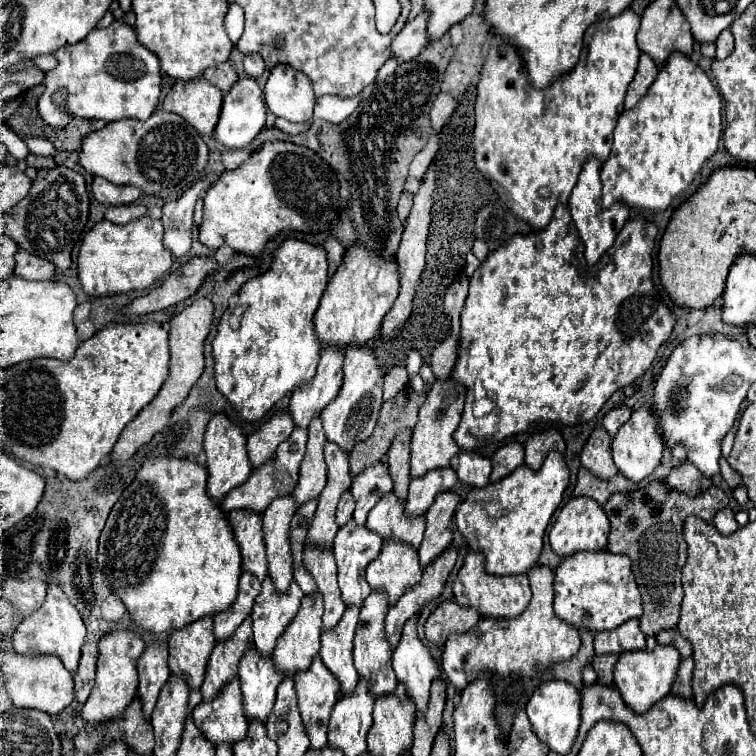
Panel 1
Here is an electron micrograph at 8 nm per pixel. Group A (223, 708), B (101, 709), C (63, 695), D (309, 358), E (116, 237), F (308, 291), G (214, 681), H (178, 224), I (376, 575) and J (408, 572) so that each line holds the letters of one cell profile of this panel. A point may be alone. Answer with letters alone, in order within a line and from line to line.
A
B
C
D F
E
G
H
I J

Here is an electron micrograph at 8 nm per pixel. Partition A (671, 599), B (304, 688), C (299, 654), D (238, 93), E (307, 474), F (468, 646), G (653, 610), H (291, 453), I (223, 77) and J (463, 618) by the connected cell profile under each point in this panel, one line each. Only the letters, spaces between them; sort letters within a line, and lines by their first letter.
A G
B
C
D
E
F
H
I
J

